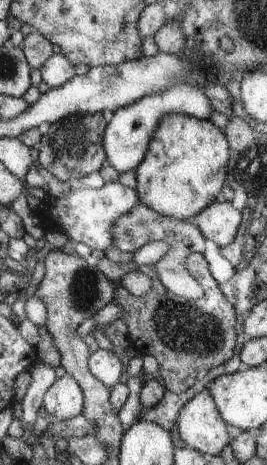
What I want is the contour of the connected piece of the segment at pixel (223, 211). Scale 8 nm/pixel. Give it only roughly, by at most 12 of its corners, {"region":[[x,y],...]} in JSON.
{"region":[[231,202],[208,205],[194,216],[196,229],[220,248],[242,223]]}

